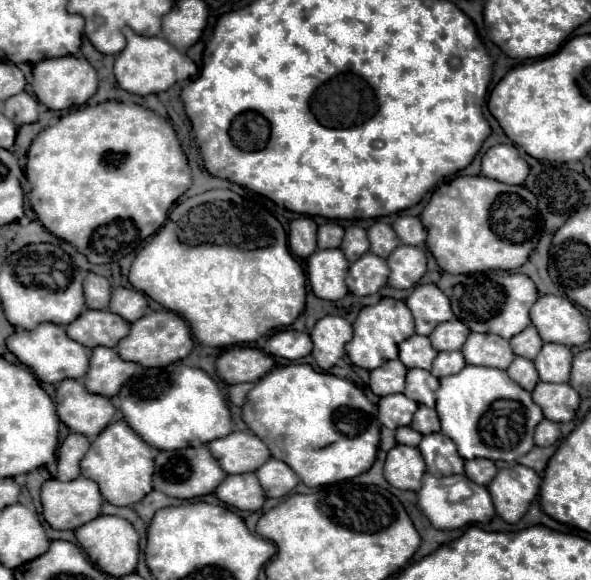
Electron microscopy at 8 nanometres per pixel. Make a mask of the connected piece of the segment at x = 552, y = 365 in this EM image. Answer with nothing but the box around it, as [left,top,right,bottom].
[534,344,572,384]

